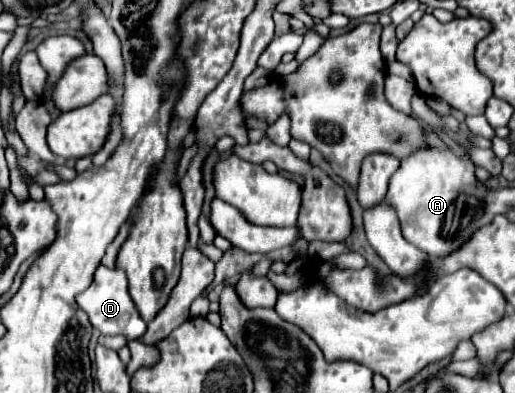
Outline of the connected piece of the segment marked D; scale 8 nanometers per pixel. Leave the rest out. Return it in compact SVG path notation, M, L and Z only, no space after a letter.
M101 265L95 271L93 283L77 295L77 305L89 315L91 325L103 335L123 335L127 339L137 339L145 331L145 323L133 309L133 301L127 291L127 277L119 269L107 269Z

